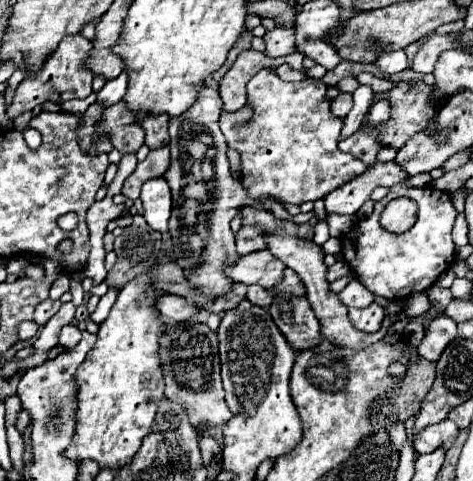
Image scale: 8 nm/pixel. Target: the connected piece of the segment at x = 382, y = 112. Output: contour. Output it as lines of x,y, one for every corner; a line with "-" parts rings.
379,100
371,106
369,110
369,122
373,126
379,126
379,124
385,124
389,120
389,114
391,114
391,108
389,108
389,102
387,100

